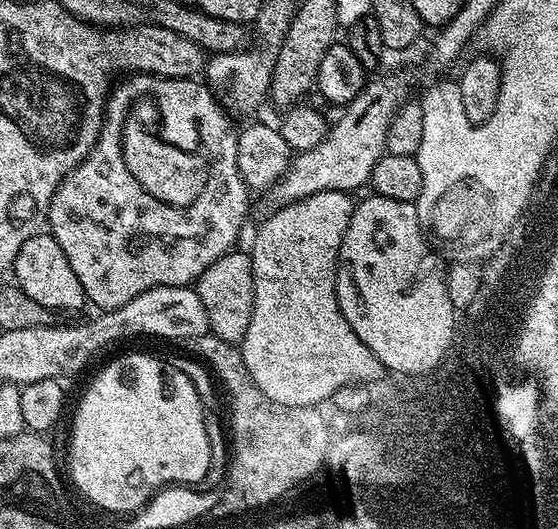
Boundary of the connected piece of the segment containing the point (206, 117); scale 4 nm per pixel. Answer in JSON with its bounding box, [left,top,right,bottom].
[48,72,252,312]

